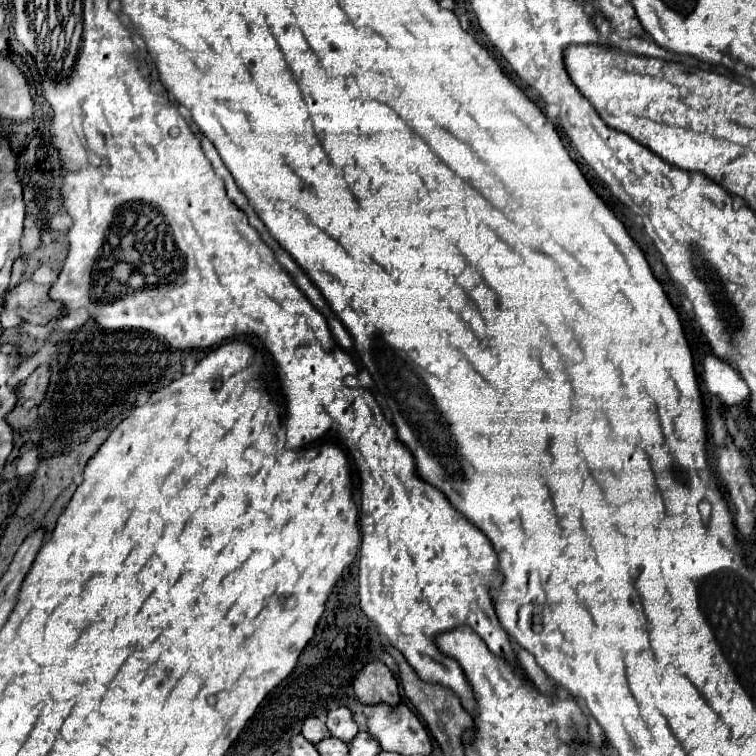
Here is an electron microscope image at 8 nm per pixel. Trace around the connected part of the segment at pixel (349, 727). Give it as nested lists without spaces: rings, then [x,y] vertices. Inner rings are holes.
[[[339,707],[339,709],[333,709],[329,711],[327,715],[327,729],[331,731],[333,737],[345,741],[345,743],[351,743],[357,735],[357,723],[353,721],[353,715],[347,707]]]

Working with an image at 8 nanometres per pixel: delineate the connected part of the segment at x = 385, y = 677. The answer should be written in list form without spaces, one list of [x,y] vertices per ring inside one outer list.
[[[381,661],[367,663],[353,681],[353,689],[363,705],[385,703],[389,707],[397,707],[401,703],[397,679]]]

